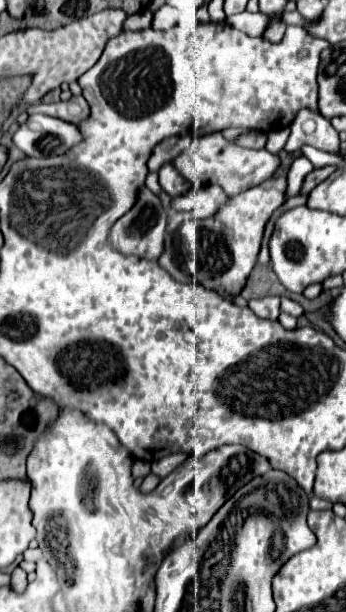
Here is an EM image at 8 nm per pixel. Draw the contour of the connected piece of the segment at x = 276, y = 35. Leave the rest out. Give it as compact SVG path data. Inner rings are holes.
M273 21L271 25L269 25L269 29L265 31L265 39L269 39L271 43L279 43L281 39L283 39L283 35L285 35L285 29L287 29L287 25L285 23L281 23L281 21Z

